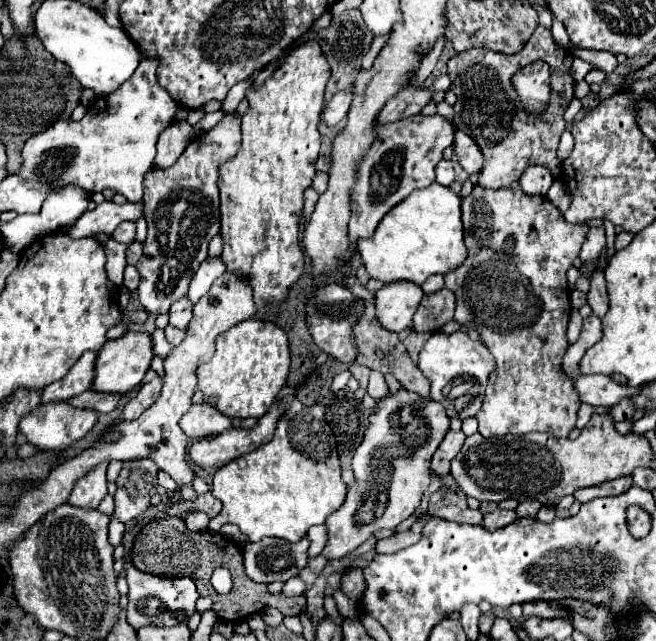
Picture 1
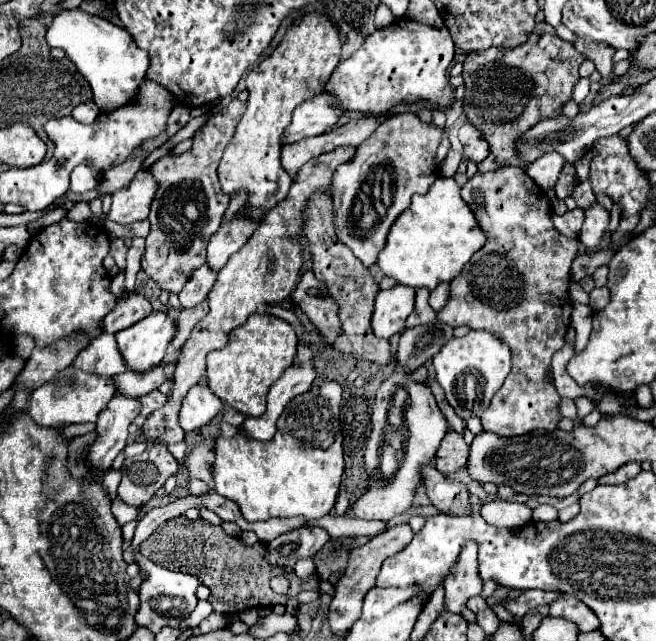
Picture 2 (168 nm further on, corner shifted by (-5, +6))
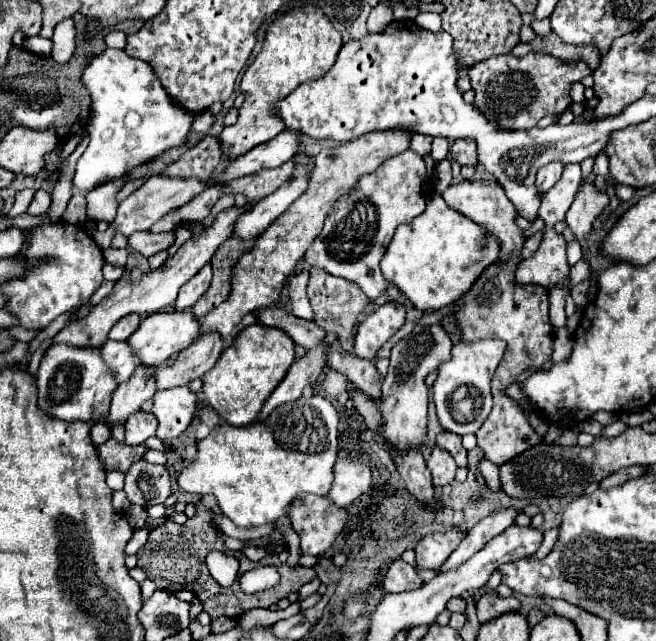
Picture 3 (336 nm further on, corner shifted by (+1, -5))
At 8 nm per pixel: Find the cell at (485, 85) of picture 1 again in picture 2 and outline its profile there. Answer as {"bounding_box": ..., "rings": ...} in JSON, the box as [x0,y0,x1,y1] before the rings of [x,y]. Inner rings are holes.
{"bounding_box":[464,22,584,162],"rings":[[[538,22],[526,44],[510,50],[488,48],[470,52],[464,60],[464,116],[480,130],[484,140],[490,144],[490,152],[498,162],[514,158],[516,144],[528,128],[534,128],[544,118],[562,116],[564,104],[572,98],[572,88],[578,82],[578,66],[584,56],[556,36],[556,30]]]}

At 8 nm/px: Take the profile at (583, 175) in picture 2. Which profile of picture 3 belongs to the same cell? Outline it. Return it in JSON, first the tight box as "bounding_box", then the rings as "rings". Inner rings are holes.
{"bounding_box":[521,230,544,259],"rings":[[[544,230],[538,231],[524,243],[521,258],[526,259],[531,257],[538,249],[540,242],[544,236]]]}

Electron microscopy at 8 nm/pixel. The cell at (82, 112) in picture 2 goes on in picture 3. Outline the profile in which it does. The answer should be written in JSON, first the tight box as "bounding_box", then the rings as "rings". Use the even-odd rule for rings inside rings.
{"bounding_box":[46,139,88,223],"rings":[[[84,139],[80,145],[78,145],[78,149],[68,157],[68,161],[66,161],[66,167],[64,167],[64,171],[62,171],[62,177],[60,177],[60,181],[56,183],[56,189],[54,189],[54,193],[52,193],[52,205],[50,205],[50,209],[46,211],[46,215],[50,215],[50,217],[46,217],[46,219],[50,219],[50,223],[52,223],[52,219],[56,219],[56,223],[62,219],[62,213],[64,213],[64,209],[66,209],[66,205],[68,205],[68,201],[70,201],[70,197],[72,197],[72,177],[74,177],[74,167],[76,167],[76,161],[80,159],[80,155],[82,155],[82,151],[86,149],[86,145],[88,145],[88,139]]]}

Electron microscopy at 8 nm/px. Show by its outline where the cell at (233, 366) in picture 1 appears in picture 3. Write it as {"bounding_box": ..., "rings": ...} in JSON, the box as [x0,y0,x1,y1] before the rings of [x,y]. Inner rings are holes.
{"bounding_box":[202,323,294,427],"rings":[[[260,323],[248,325],[236,335],[234,343],[222,351],[222,357],[214,365],[214,369],[210,369],[202,377],[204,403],[210,405],[224,421],[234,427],[254,423],[264,401],[288,373],[294,361],[294,349],[294,341],[284,331]]]}

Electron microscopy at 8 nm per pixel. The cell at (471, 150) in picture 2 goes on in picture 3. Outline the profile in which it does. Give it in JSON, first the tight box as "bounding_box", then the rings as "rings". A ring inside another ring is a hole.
{"bounding_box":[450,139,476,165],"rings":[[[456,139],[450,149],[452,159],[456,159],[460,165],[476,165],[476,143],[472,139]]]}

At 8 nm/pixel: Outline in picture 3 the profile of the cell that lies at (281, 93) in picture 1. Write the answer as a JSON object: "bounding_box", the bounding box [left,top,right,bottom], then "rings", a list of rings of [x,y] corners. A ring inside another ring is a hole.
{"bounding_box":[222,5,342,159],"rings":[[[316,5],[296,7],[276,17],[266,29],[262,51],[254,57],[240,81],[240,89],[246,99],[238,109],[238,121],[232,127],[224,127],[222,131],[222,151],[230,159],[234,159],[282,133],[284,125],[274,111],[276,103],[284,99],[290,91],[294,91],[300,83],[322,77],[332,67],[340,47],[342,37],[332,27],[326,13]]]}

